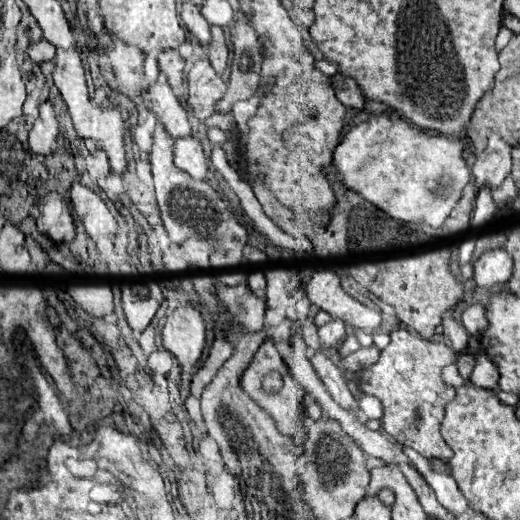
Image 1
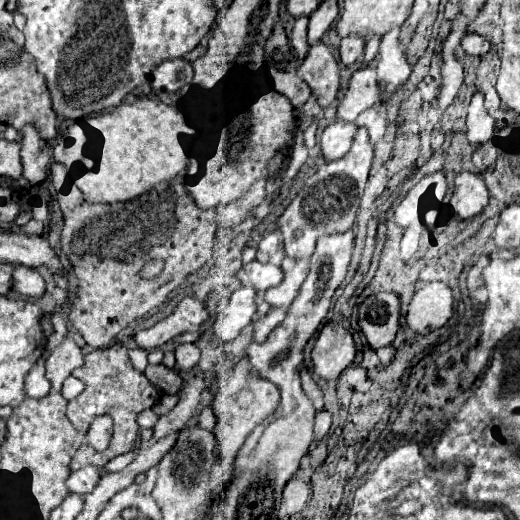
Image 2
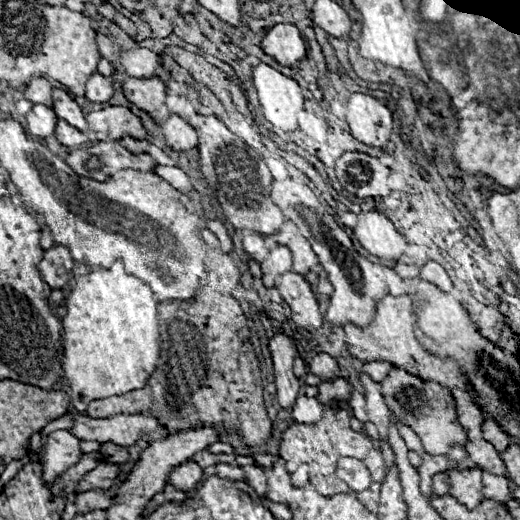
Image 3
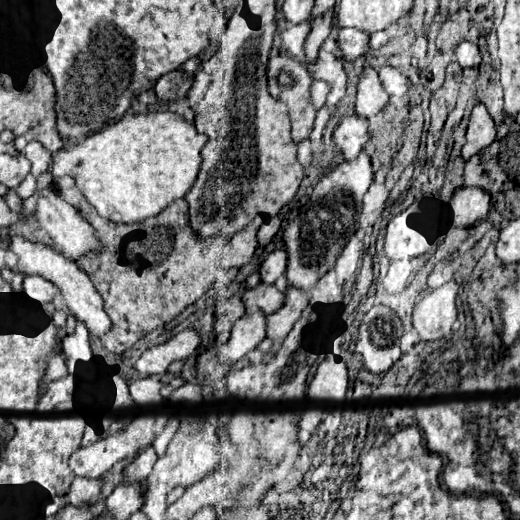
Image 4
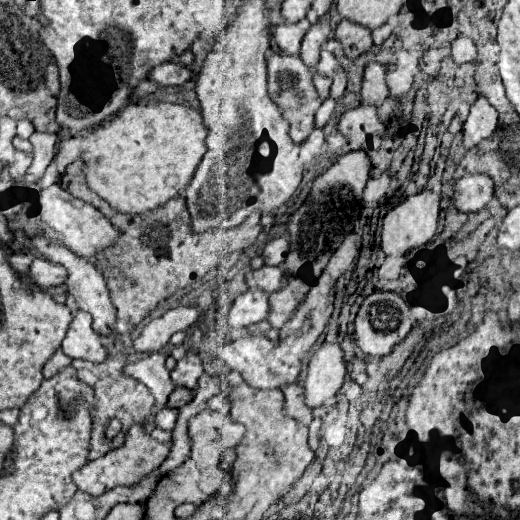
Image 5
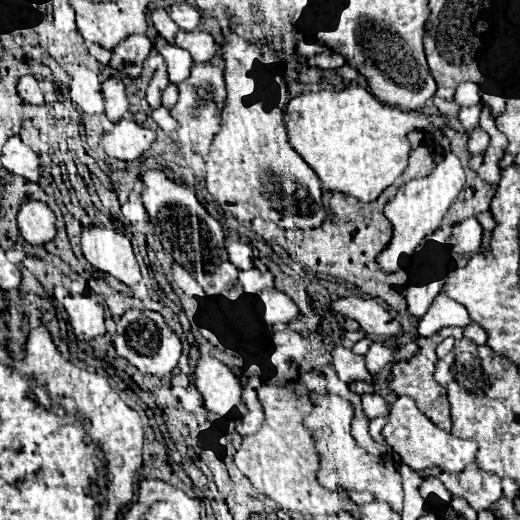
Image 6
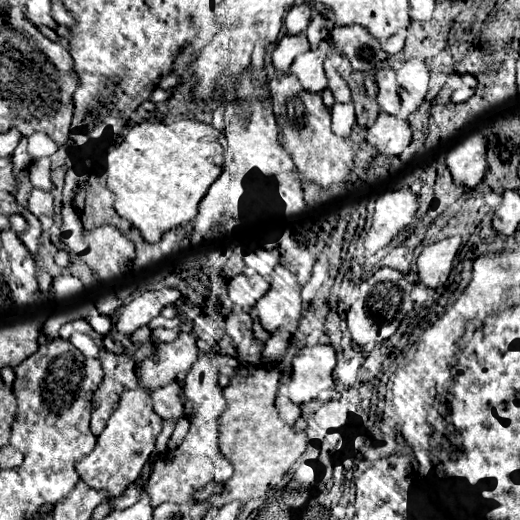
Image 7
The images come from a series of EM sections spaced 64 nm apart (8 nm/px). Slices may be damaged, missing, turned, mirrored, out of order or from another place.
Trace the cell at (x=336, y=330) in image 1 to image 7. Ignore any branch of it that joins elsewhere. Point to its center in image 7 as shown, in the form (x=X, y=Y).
(x=171, y=362)

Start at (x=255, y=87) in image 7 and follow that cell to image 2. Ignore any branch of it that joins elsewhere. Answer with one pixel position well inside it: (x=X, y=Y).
(x=247, y=130)

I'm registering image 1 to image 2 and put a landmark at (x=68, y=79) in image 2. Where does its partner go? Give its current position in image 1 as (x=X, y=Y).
(x=453, y=95)

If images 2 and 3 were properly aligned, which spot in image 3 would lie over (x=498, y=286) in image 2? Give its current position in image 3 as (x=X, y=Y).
(x=380, y=53)

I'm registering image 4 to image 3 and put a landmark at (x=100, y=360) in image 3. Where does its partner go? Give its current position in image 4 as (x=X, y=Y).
(x=104, y=165)

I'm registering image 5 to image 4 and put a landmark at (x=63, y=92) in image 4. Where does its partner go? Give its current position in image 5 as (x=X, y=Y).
(x=63, y=82)

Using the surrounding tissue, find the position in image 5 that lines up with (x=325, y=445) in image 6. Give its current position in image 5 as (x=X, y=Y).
(x=224, y=453)

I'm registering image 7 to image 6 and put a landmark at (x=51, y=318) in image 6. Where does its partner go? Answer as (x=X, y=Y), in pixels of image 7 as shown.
(x=468, y=266)

